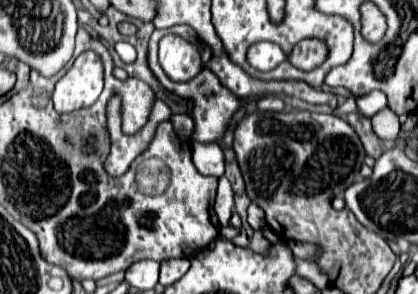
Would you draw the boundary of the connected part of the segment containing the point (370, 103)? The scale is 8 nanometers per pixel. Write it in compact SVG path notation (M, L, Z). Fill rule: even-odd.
M372 92L372 94L366 94L366 96L356 98L358 112L362 116L366 116L366 118L372 118L380 110L384 110L386 104L388 104L388 100L386 100L386 94L384 92Z

